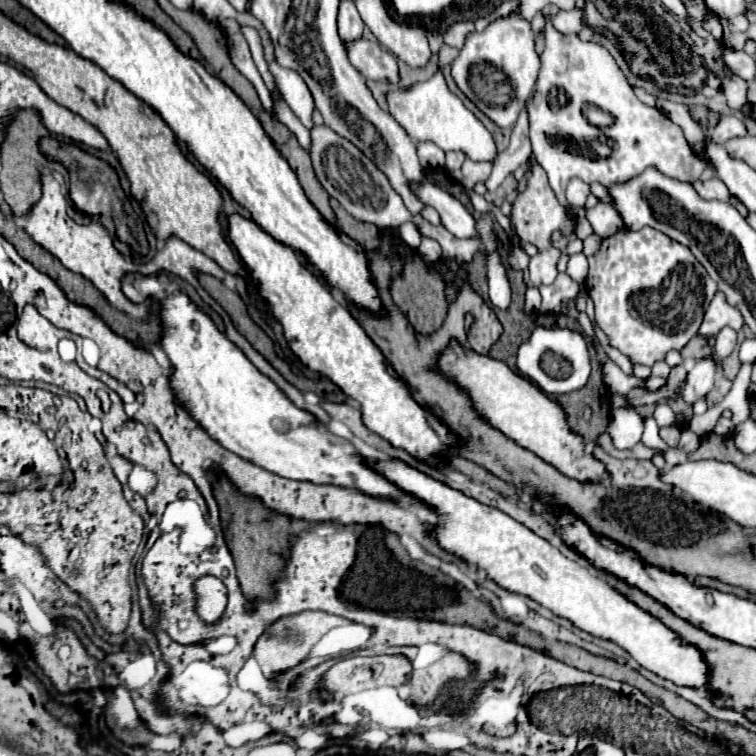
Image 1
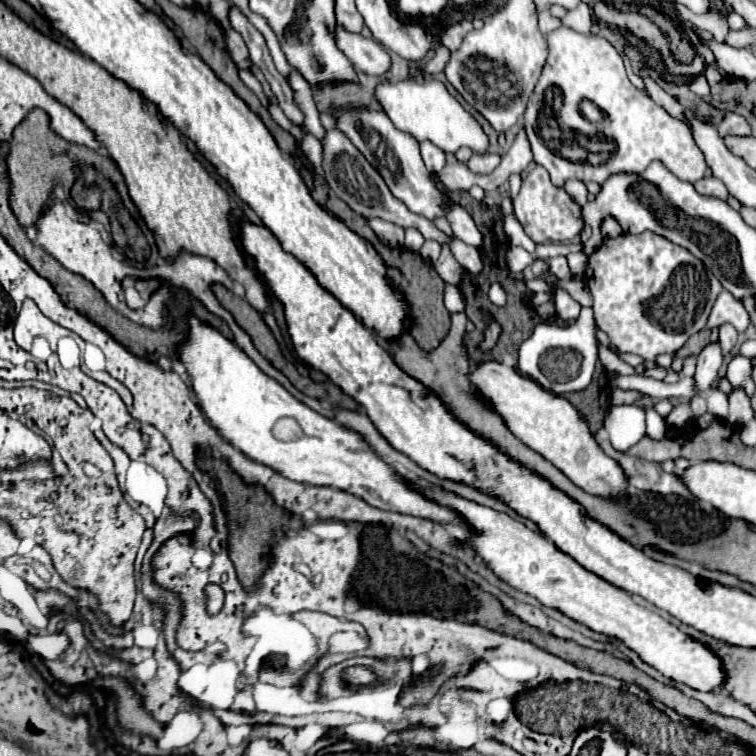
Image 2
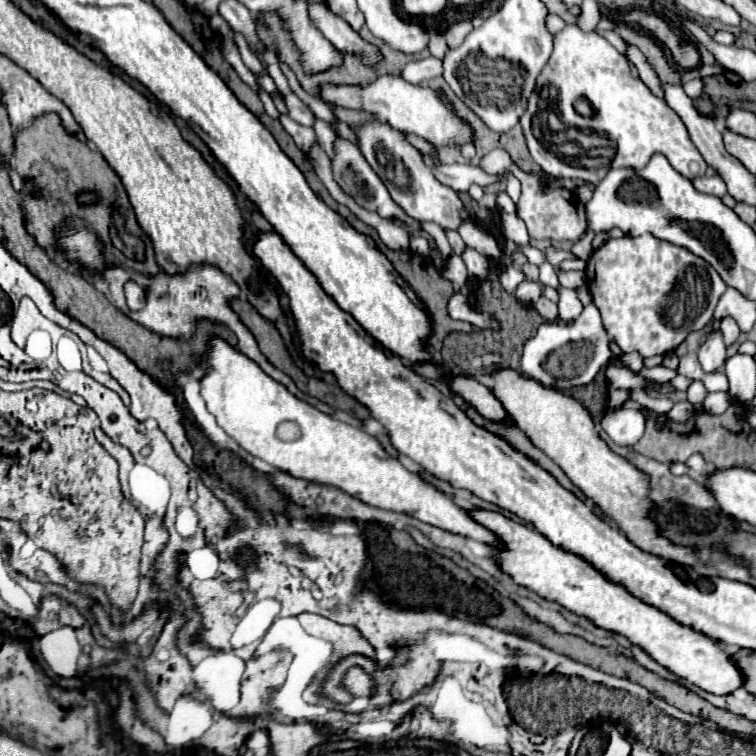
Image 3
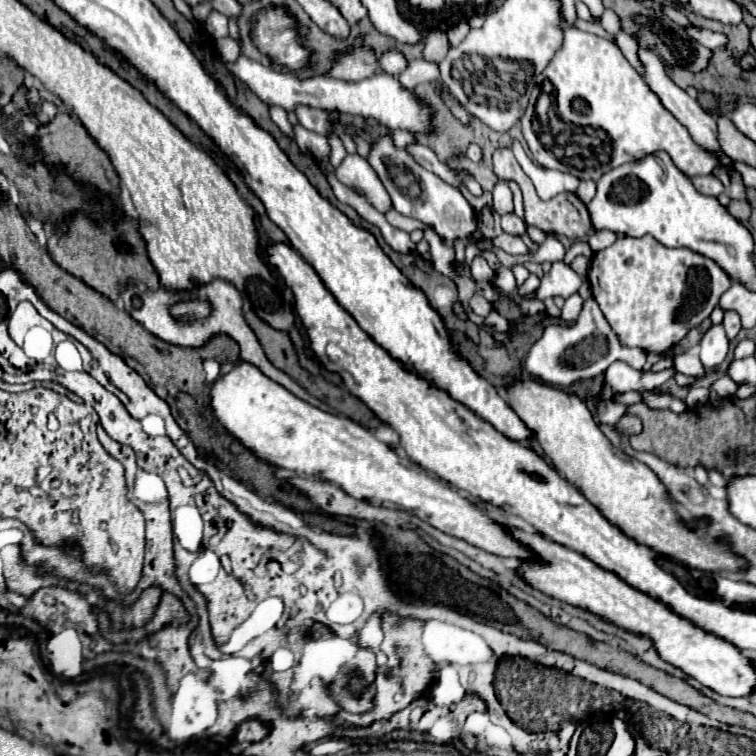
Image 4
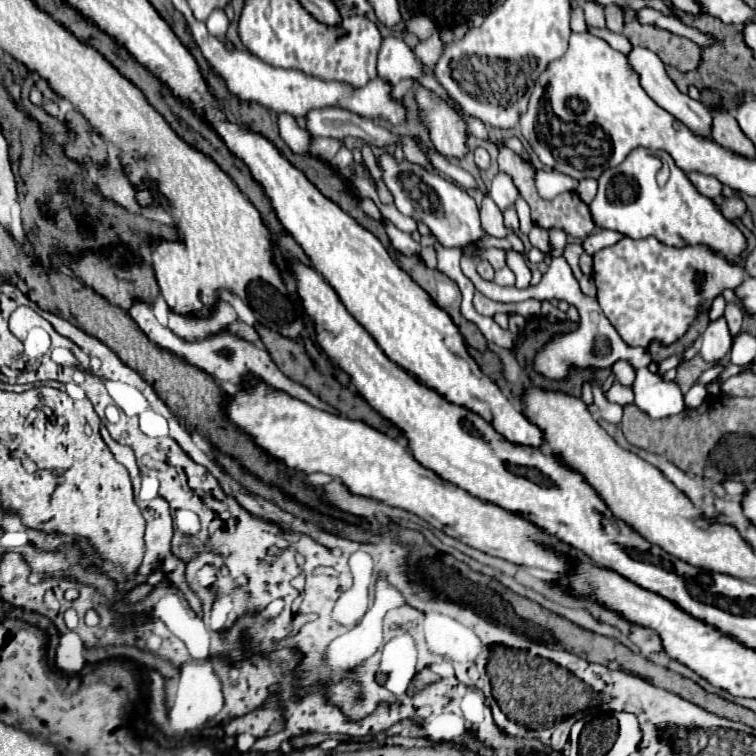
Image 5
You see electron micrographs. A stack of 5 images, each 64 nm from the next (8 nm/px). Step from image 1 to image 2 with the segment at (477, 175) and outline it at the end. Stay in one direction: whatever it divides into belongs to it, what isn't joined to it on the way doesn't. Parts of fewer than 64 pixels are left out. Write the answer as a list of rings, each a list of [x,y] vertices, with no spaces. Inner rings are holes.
[[[498,154],[472,156],[472,158],[466,162],[468,170],[474,172],[474,174],[490,174],[498,164],[500,164],[500,156],[498,156]]]

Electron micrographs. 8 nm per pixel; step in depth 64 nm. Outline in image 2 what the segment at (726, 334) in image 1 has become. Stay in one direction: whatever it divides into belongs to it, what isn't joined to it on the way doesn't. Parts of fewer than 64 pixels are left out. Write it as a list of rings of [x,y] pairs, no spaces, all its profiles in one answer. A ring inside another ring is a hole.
[[[724,324],[724,328],[720,328],[718,342],[720,342],[720,348],[722,348],[722,356],[726,356],[726,354],[734,348],[736,338],[738,338],[738,332],[736,332],[736,328],[732,328],[730,324]]]

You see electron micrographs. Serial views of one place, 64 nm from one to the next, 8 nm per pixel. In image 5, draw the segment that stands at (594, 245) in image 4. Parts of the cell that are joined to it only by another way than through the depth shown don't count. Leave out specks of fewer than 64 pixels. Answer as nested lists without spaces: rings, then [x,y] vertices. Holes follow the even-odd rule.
[[[602,230],[602,232],[590,234],[590,236],[584,240],[582,246],[584,246],[584,250],[600,250],[600,248],[606,248],[606,246],[616,244],[620,238],[622,238],[620,232],[614,232],[614,230]]]

